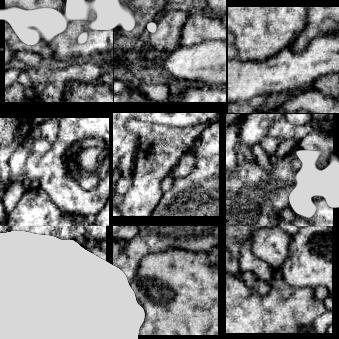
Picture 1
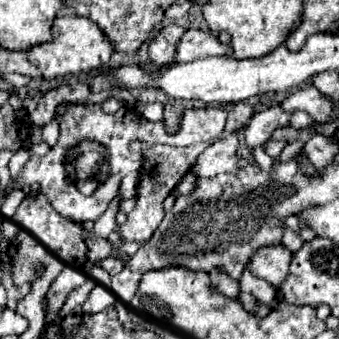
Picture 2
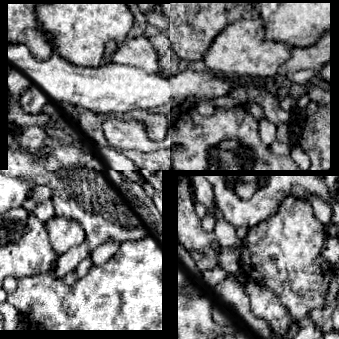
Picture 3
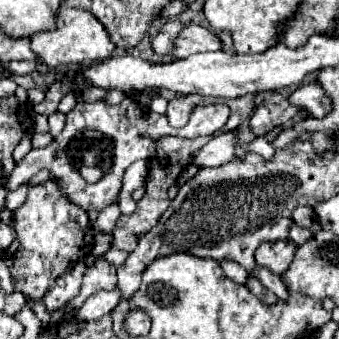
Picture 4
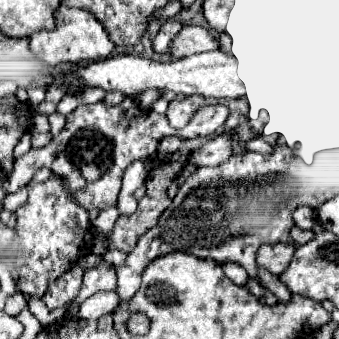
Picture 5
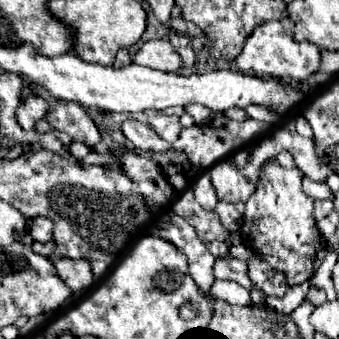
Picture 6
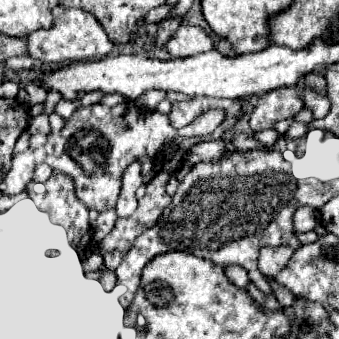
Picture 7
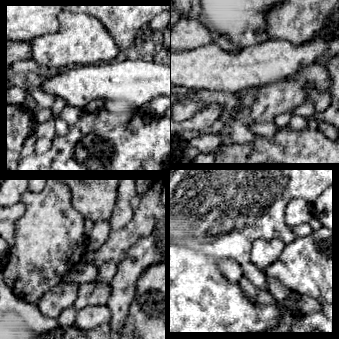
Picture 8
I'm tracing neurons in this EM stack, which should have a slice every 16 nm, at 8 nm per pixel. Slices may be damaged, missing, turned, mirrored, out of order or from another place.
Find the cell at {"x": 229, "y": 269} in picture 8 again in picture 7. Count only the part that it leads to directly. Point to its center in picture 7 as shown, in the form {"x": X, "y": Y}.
{"x": 240, "y": 279}

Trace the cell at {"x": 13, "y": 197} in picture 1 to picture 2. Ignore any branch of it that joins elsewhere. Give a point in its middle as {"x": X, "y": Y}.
{"x": 10, "y": 206}

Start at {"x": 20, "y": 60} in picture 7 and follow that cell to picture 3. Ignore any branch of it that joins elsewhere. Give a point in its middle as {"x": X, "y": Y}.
{"x": 300, "y": 77}

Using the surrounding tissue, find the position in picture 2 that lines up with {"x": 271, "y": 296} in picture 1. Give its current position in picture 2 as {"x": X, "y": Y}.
{"x": 271, "y": 316}

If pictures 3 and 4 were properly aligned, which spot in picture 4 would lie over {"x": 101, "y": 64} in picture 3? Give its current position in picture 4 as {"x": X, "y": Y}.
{"x": 235, "y": 52}

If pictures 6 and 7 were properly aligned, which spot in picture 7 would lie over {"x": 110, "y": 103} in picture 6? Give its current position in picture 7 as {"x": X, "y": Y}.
{"x": 238, "y": 90}

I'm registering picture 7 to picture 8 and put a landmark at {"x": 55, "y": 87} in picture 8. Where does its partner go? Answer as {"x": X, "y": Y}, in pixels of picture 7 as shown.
{"x": 49, "y": 82}

